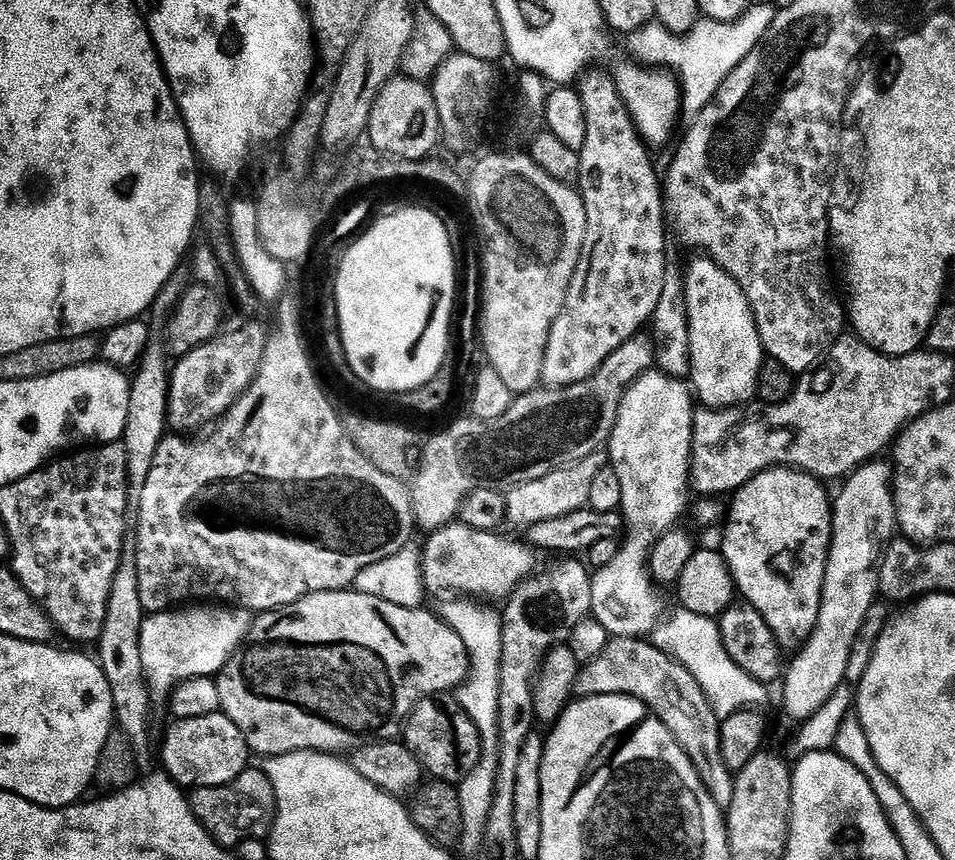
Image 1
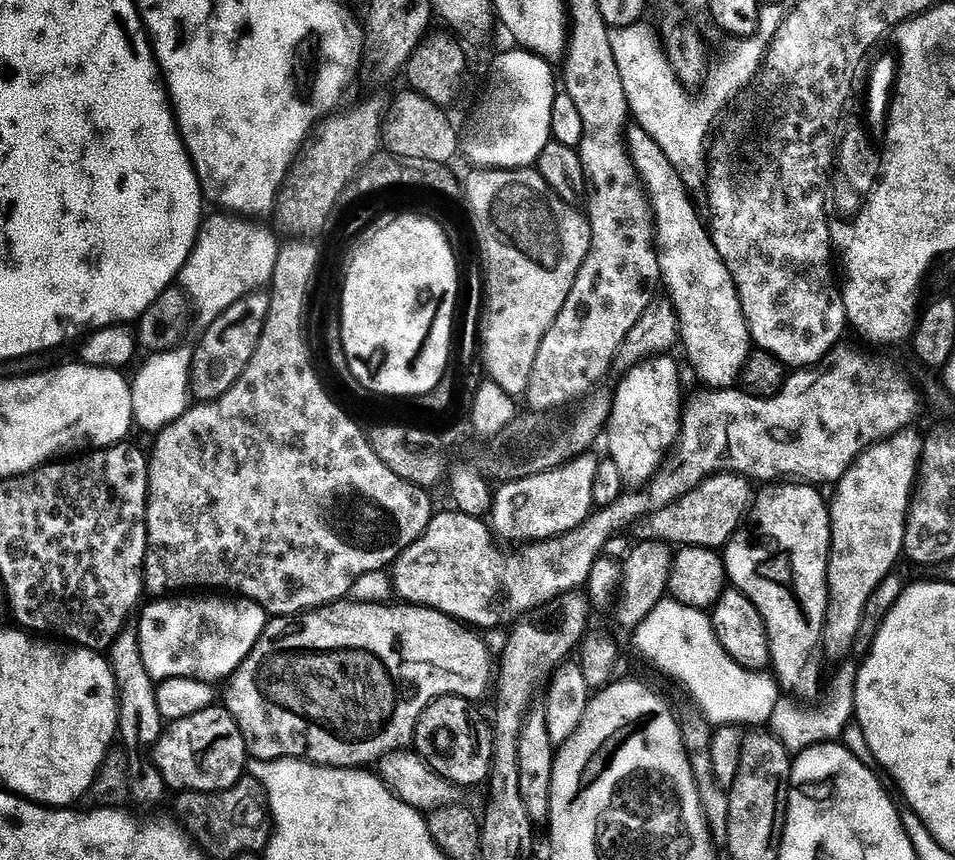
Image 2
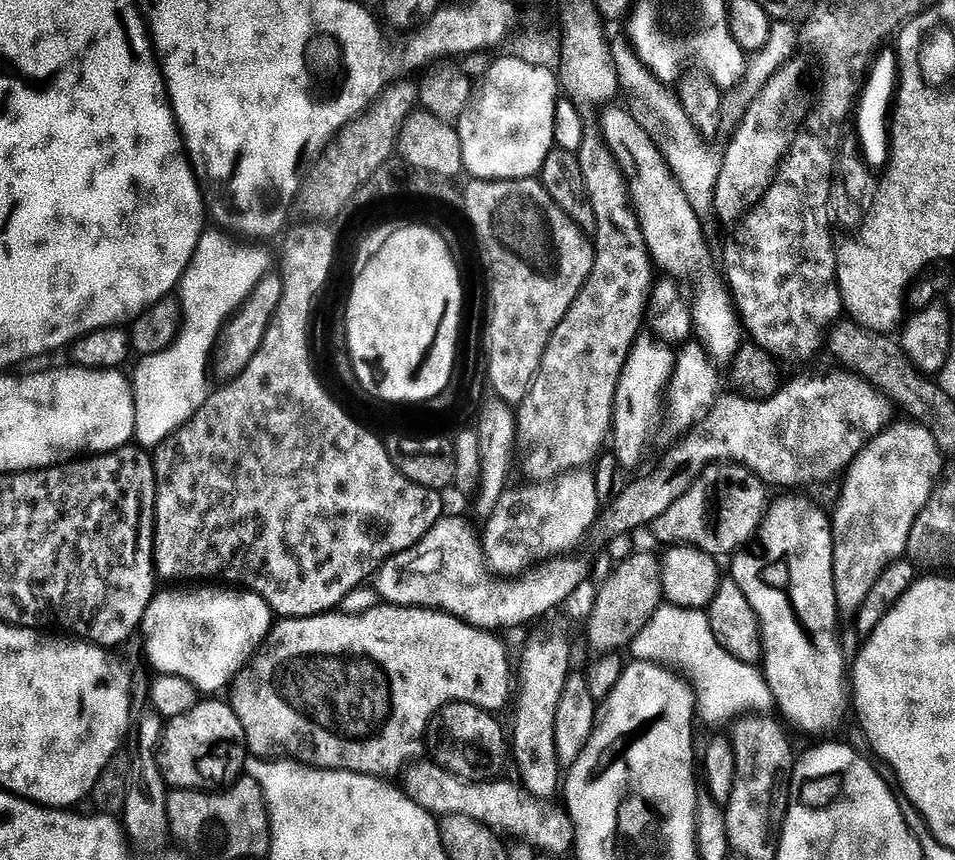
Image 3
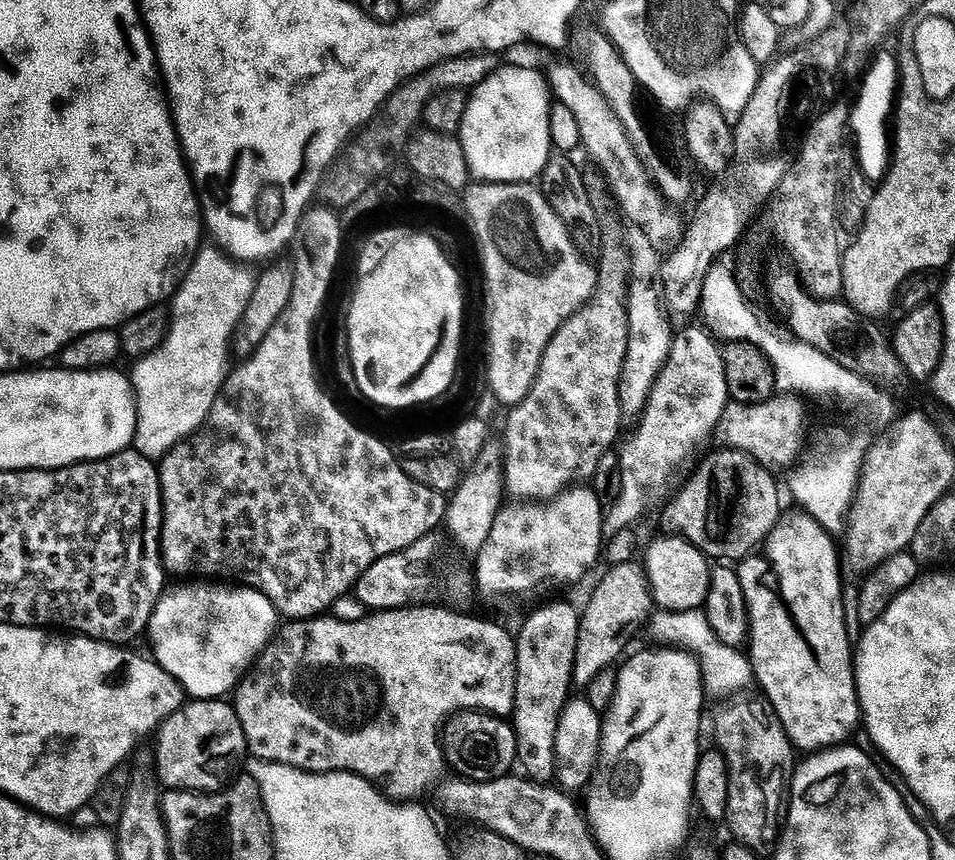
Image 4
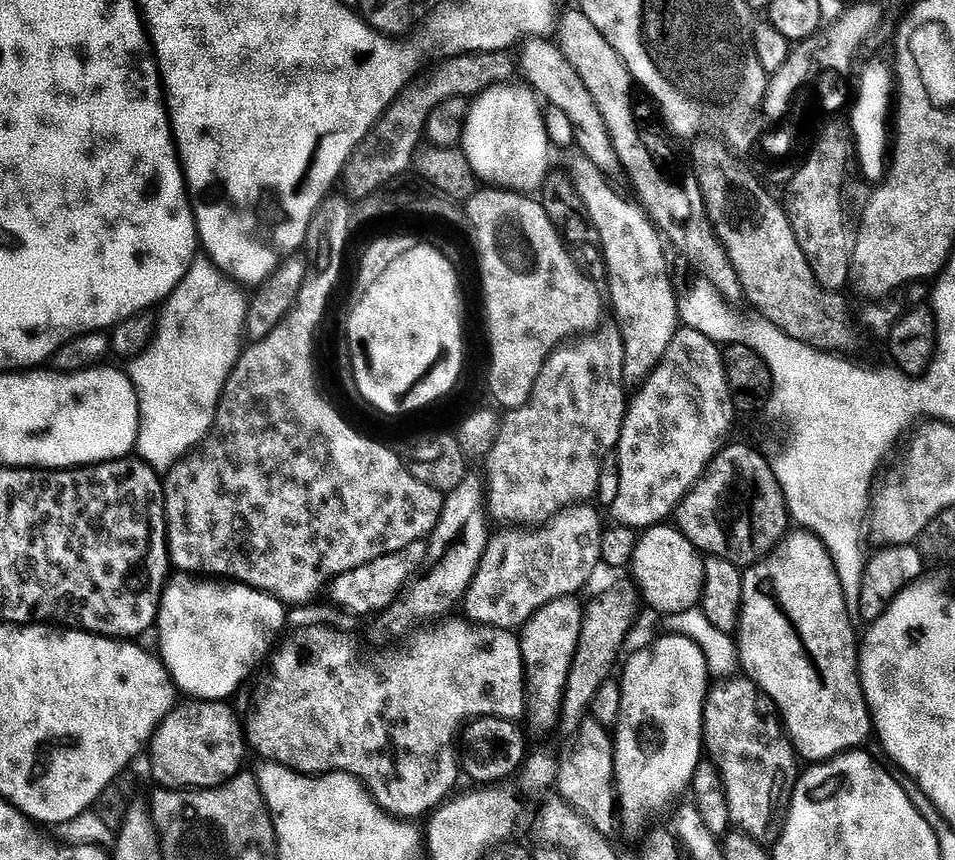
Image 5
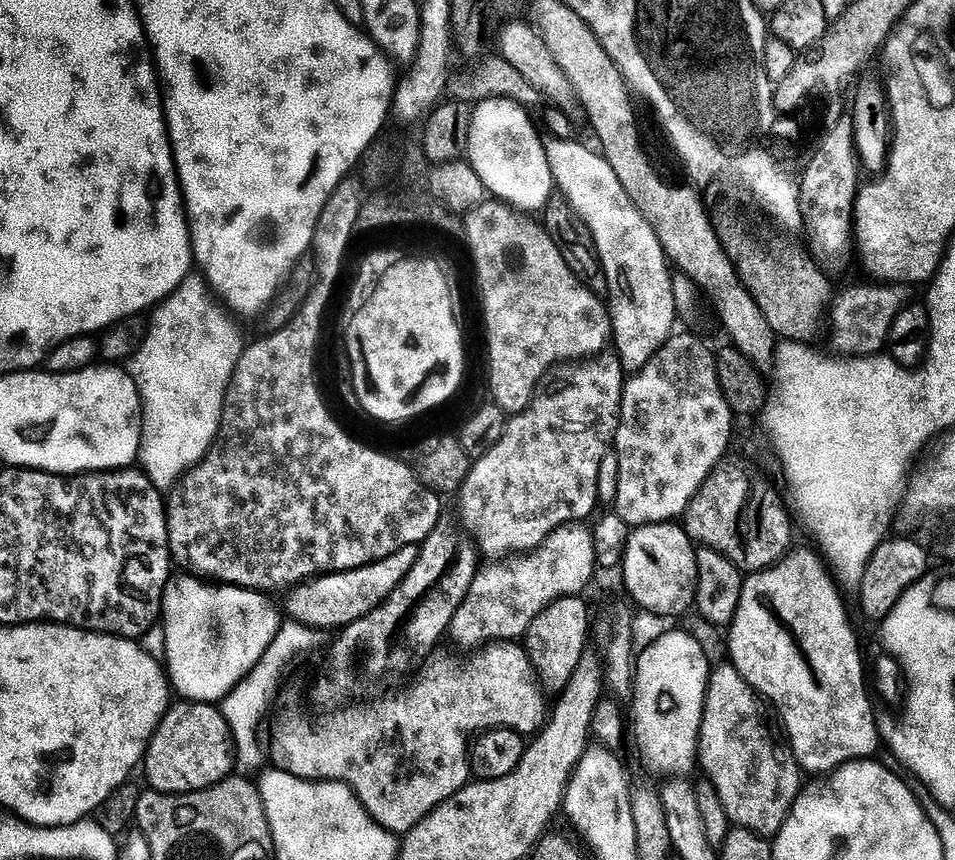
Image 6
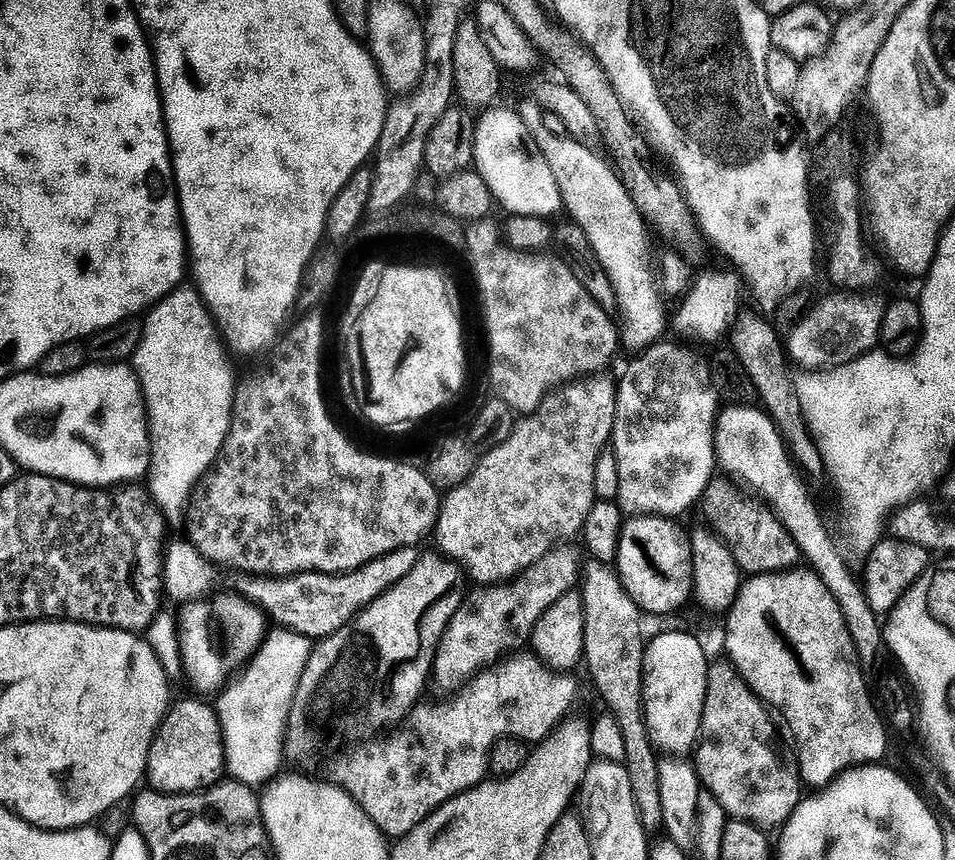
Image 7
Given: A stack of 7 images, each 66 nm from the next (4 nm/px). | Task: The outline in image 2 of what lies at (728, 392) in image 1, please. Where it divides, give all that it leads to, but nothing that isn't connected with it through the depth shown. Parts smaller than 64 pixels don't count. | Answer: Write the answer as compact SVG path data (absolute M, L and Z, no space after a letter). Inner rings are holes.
M633 123L627 129L628 152L639 172L641 181L652 201L652 215L660 212L660 227L656 233L656 253L660 263L660 279L663 287L668 287L667 295L676 310L676 319L680 322L679 339L682 348L688 351L688 360L701 380L701 385L712 390L728 390L741 379L748 358L754 351L752 336L748 333L748 320L744 317L742 302L726 262L718 254L712 242L709 229L698 212L688 224L688 212L680 216L676 204L680 196L690 192L680 192L680 184L685 181L681 170L671 164L658 143L642 128ZM664 228L676 228L676 232L664 232Z

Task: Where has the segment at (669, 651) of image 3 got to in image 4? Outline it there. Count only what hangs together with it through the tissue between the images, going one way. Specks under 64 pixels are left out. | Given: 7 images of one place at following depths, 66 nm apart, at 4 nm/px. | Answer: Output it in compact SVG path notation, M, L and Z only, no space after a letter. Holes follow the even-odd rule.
M660 610L651 617L651 628L653 638L660 643L657 645L671 646L673 649L683 650L695 656L697 663L700 664L705 693L709 697L732 696L743 688L753 687L754 673L751 659L748 659L741 651L723 644L718 634L714 634L708 617L703 611L665 612Z

